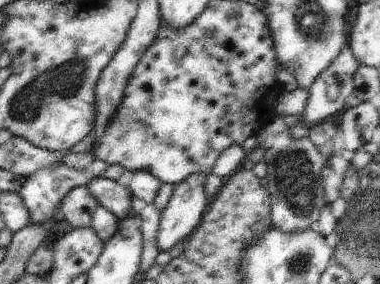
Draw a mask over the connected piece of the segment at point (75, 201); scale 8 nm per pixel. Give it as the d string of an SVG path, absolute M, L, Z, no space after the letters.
M76 187L68 191L60 203L60 217L66 219L74 229L90 227L92 215L100 203L92 195L92 191L84 187Z

